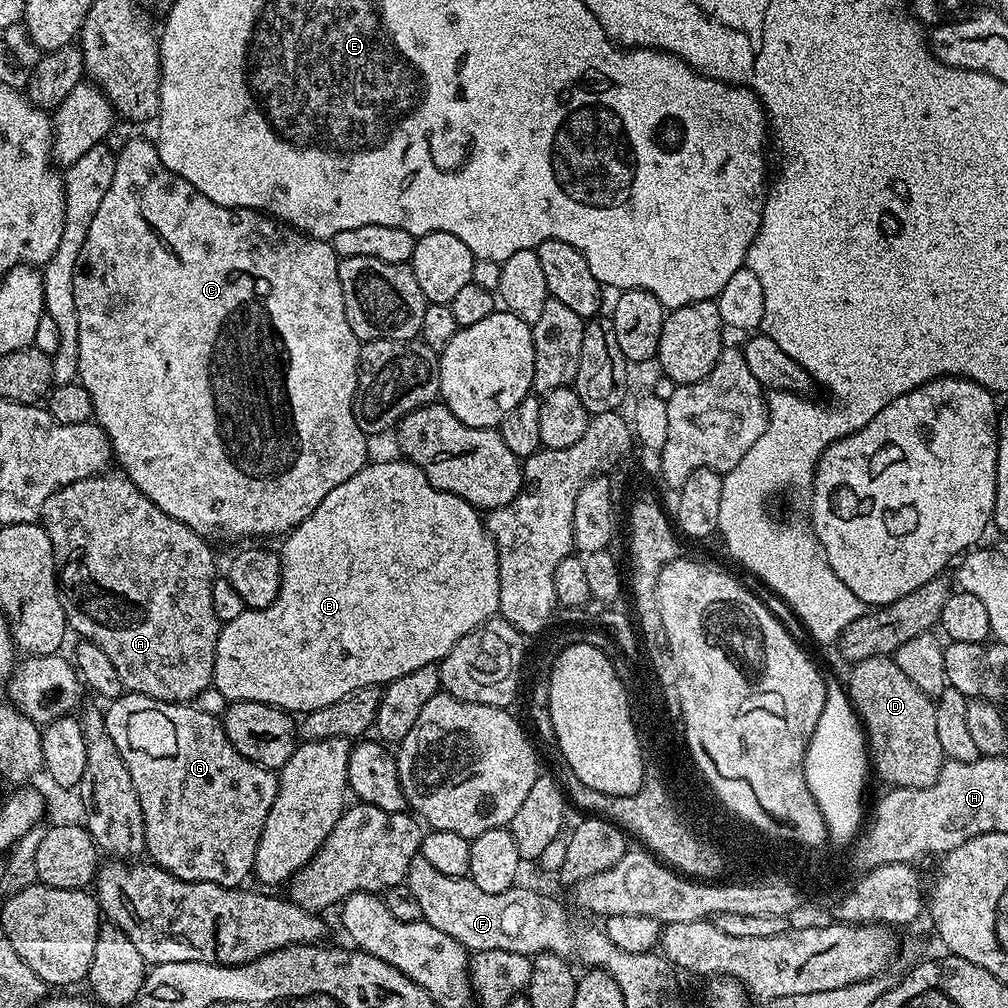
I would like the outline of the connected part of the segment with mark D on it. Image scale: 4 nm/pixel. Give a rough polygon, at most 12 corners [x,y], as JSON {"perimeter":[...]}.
{"perimeter":[[892,656],[846,689],[885,786],[924,788],[946,759],[936,704]]}

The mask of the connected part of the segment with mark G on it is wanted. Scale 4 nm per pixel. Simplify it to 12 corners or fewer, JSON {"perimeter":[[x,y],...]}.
{"perimeter":[[188,702],[103,709],[151,863],[239,888],[278,776]]}

